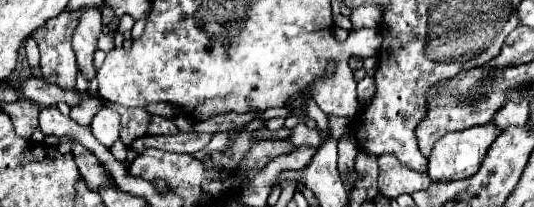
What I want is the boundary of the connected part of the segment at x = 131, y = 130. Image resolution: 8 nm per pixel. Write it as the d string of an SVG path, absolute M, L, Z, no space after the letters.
M100 99L100 101L102 101L102 105L112 105L120 113L122 127L124 127L124 131L120 131L120 139L124 145L130 145L134 139L148 135L148 125L152 121L152 115L146 109L124 109L110 101L104 101L104 99Z

